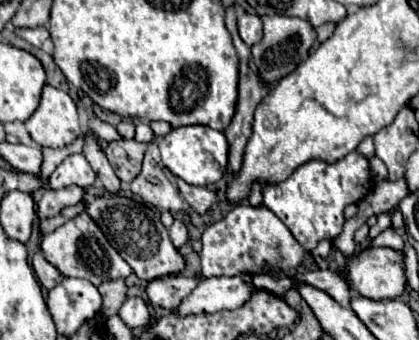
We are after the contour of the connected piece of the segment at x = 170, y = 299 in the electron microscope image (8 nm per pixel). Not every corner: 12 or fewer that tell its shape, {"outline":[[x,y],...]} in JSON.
{"outline":[[184,274],[152,280],[146,294],[154,306],[172,310],[200,278]]}

